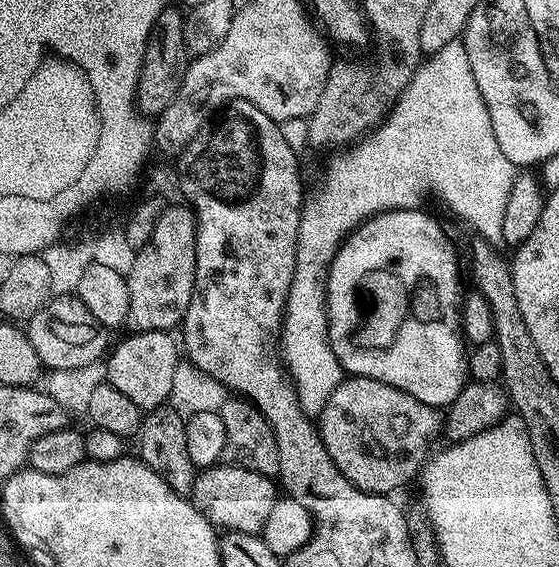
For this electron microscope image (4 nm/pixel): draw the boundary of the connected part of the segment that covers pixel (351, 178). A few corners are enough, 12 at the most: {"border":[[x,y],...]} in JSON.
{"border":[[462,42],[328,161],[299,216],[281,359],[322,412],[345,378],[327,274],[430,195],[463,220],[503,170]]}

